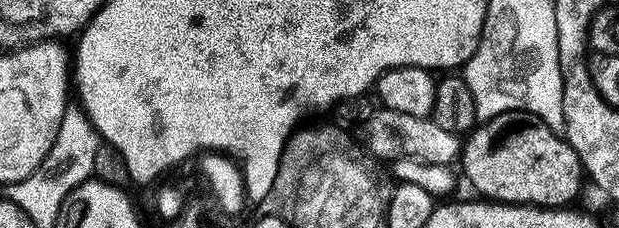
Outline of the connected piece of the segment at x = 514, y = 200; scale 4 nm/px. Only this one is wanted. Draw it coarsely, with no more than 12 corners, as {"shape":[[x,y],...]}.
{"shape":[[501,114],[465,142],[483,199],[566,208],[580,156],[535,114]]}

